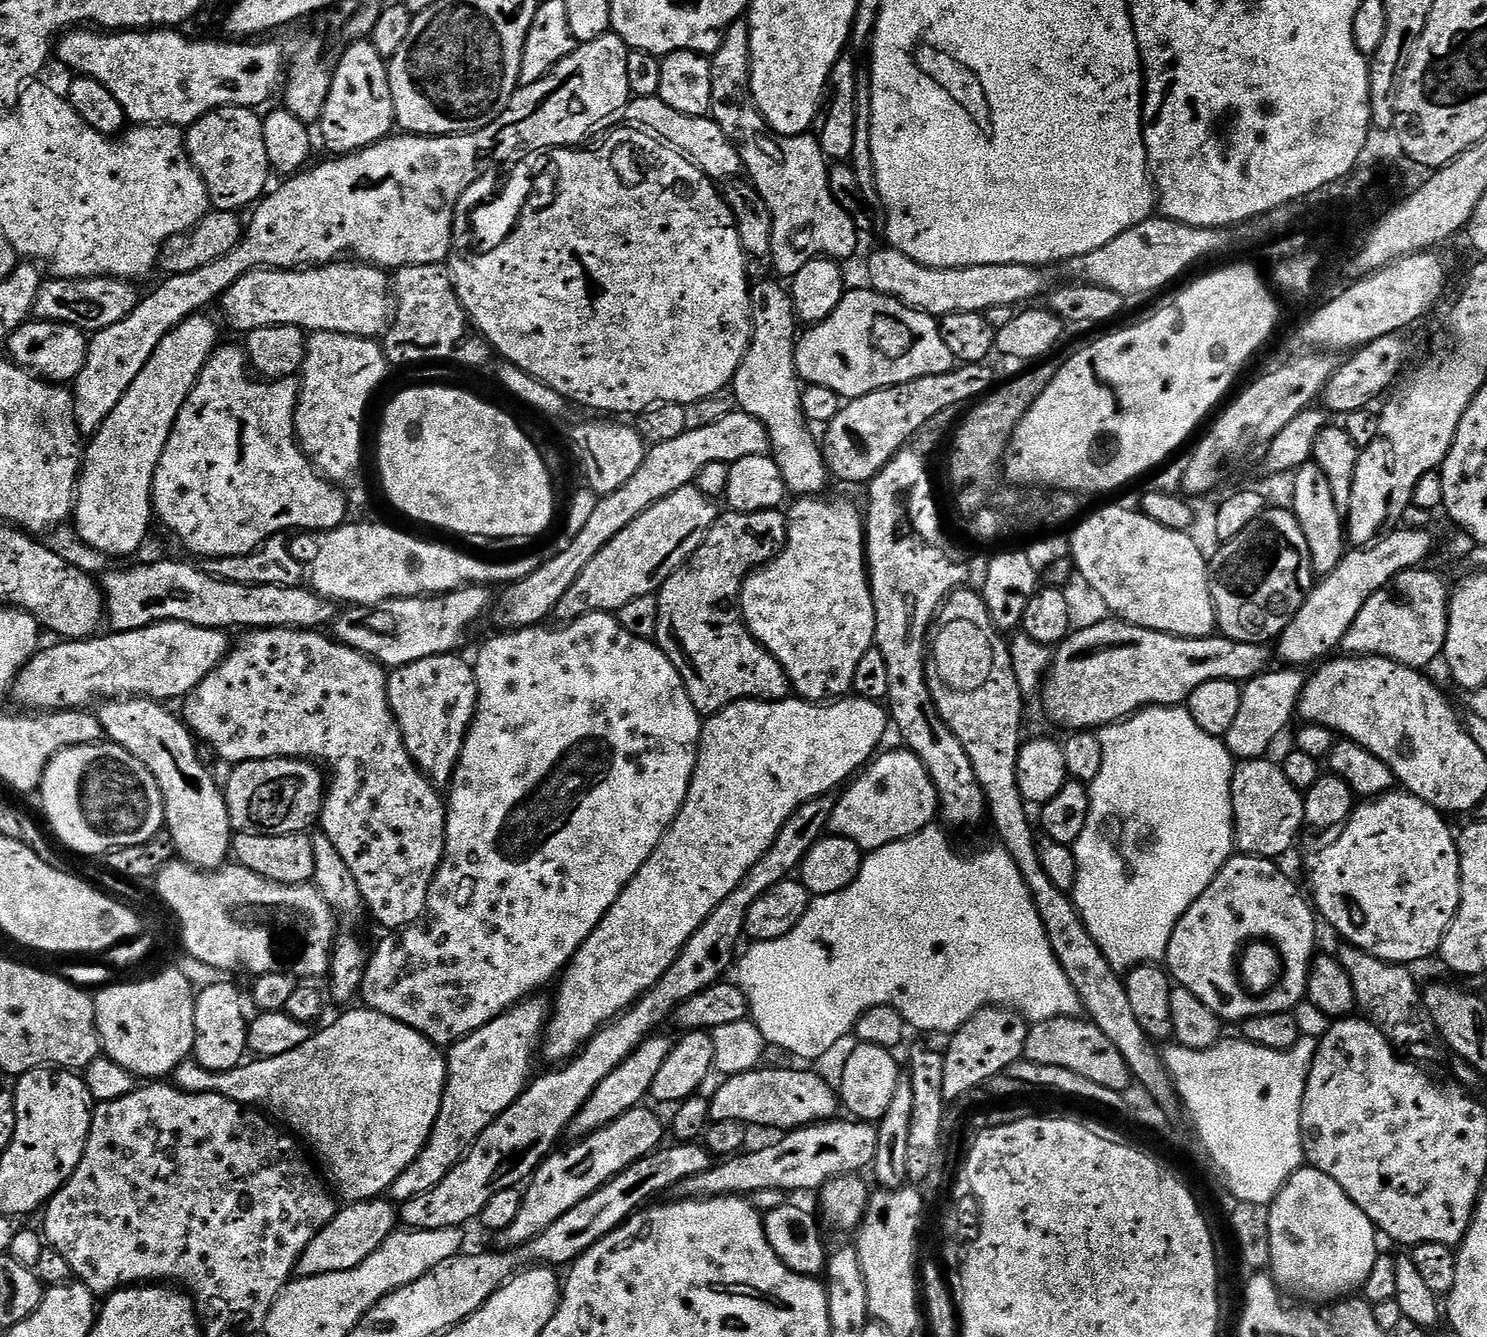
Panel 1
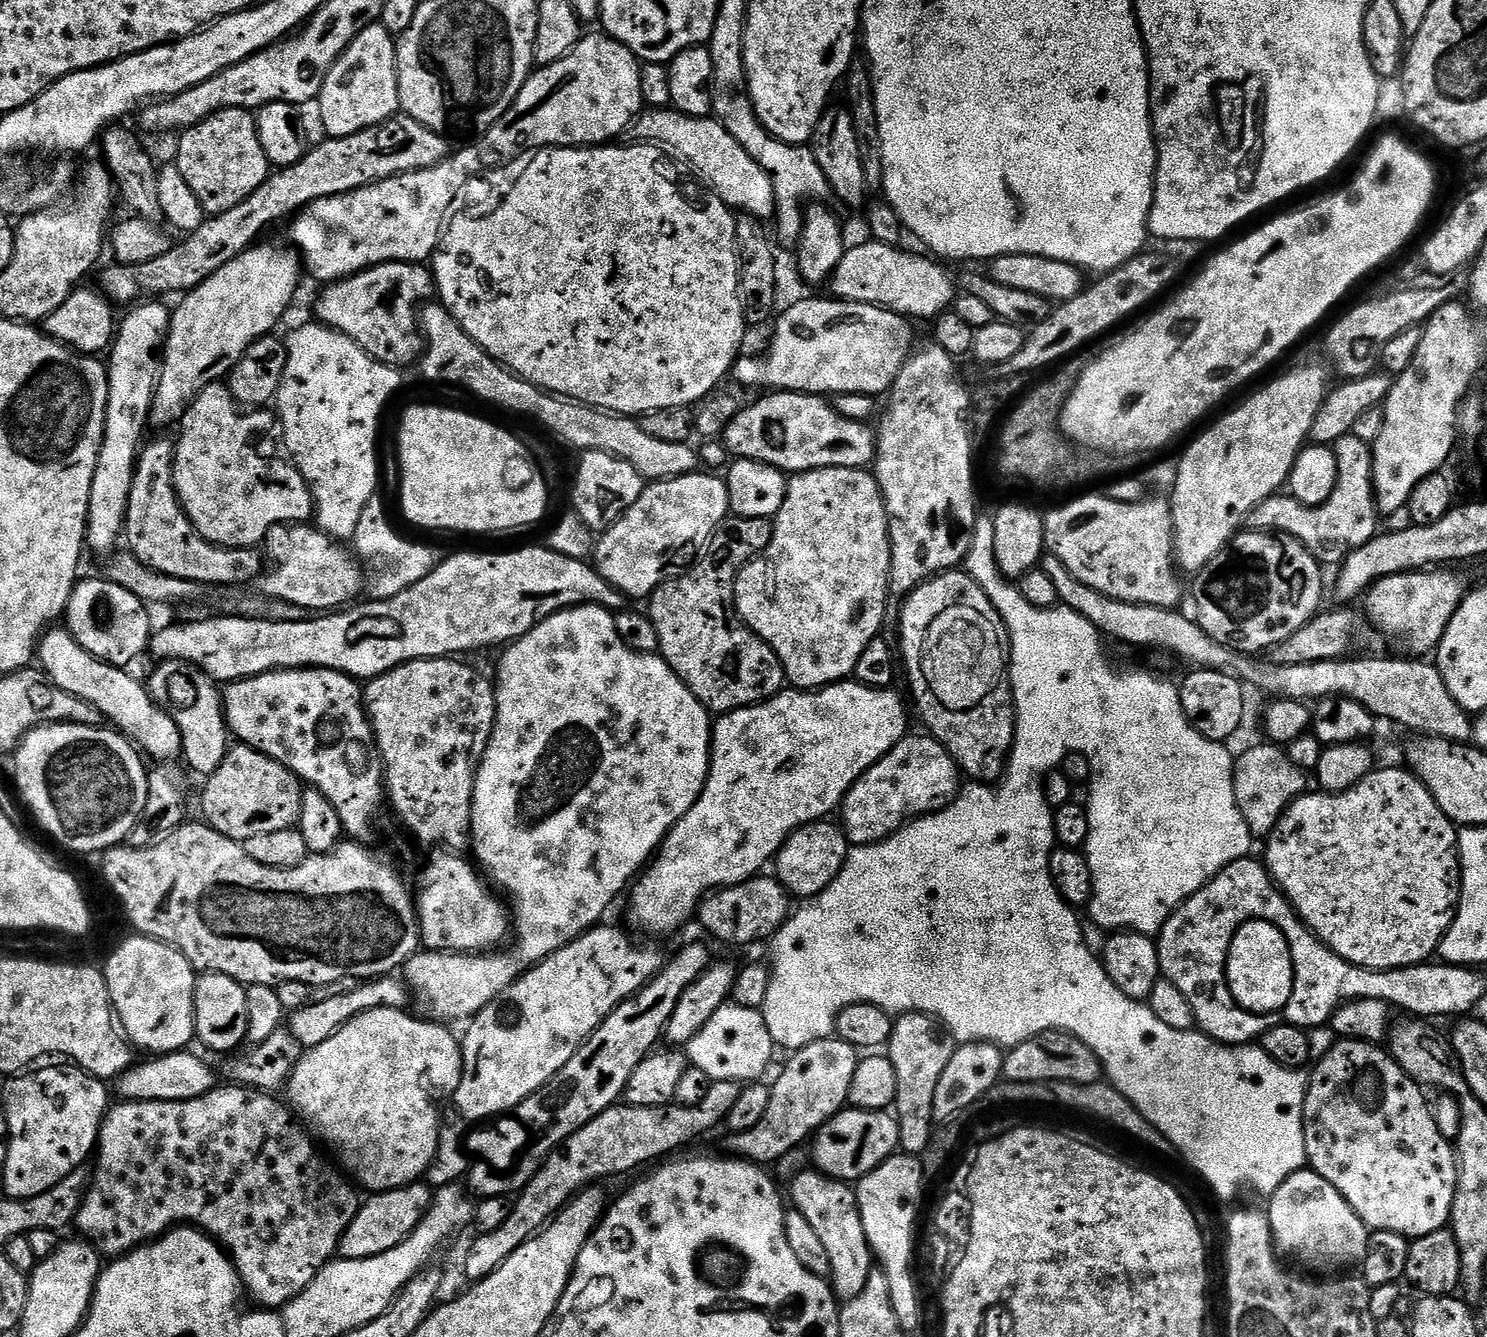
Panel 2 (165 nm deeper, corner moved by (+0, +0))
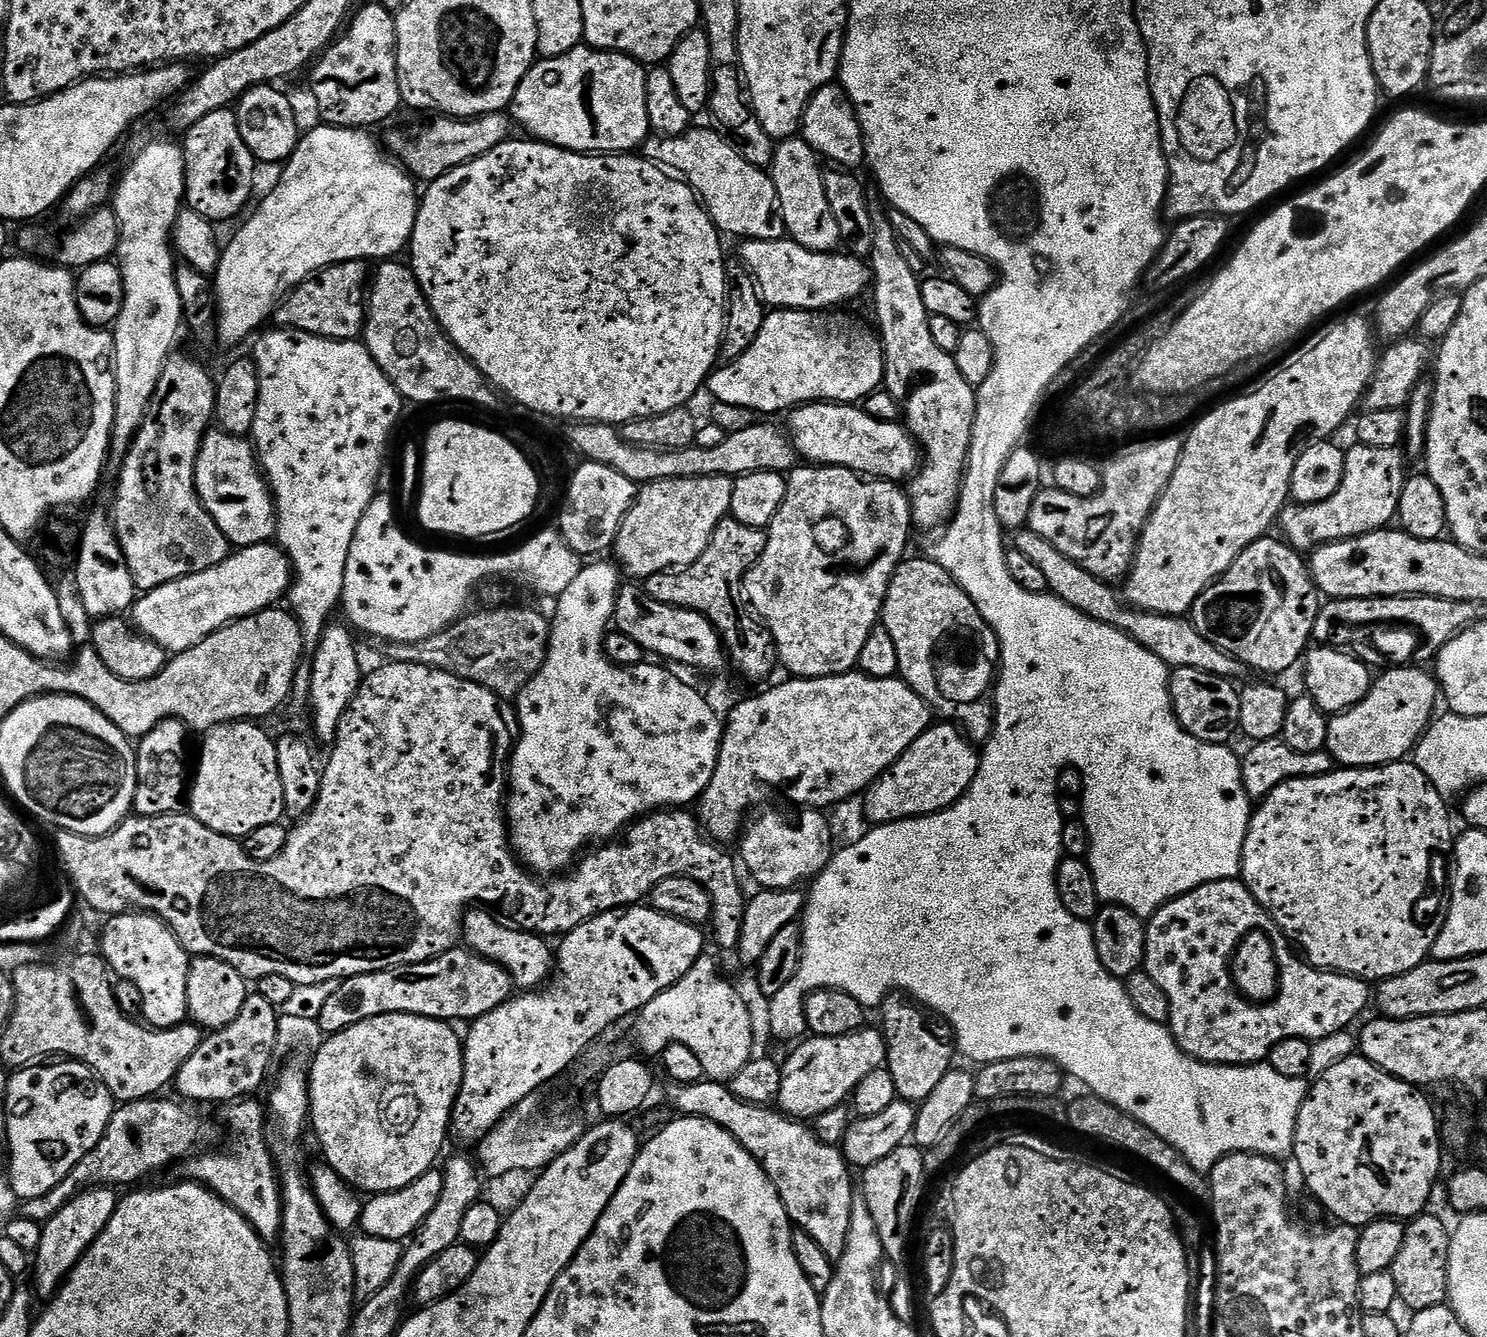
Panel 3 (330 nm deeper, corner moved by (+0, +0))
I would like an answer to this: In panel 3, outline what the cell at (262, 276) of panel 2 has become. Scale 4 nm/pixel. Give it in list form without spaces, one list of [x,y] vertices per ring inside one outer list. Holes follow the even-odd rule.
[[[321,123],[320,128],[312,128],[301,135],[298,146],[294,154],[283,165],[284,173],[280,176],[280,181],[268,192],[268,197],[256,208],[256,213],[237,230],[232,236],[232,241],[223,245],[220,253],[220,266],[214,274],[214,332],[224,344],[240,344],[247,336],[255,337],[257,333],[265,327],[267,320],[275,313],[279,303],[288,295],[292,289],[311,280],[316,273],[323,268],[328,268],[332,264],[345,264],[351,260],[362,260],[365,262],[384,262],[389,258],[396,258],[400,251],[409,247],[414,222],[416,221],[416,210],[418,207],[418,187],[417,181],[409,176],[407,171],[399,163],[394,162],[391,155],[386,154],[381,141],[376,140],[371,135],[371,131],[363,128],[338,128],[334,124]]]

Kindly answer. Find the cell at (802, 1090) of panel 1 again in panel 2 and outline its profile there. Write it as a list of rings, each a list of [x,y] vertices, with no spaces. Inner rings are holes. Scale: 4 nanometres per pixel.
[[[713,1081],[710,1090],[706,1090],[706,1098],[702,1098],[702,1102],[694,1102],[694,1106],[682,1106],[675,1102],[658,1108],[613,1106],[602,1114],[598,1114],[590,1122],[586,1122],[586,1126],[579,1128],[569,1140],[564,1141],[549,1155],[540,1169],[529,1178],[528,1185],[520,1189],[518,1195],[511,1201],[506,1222],[502,1222],[498,1230],[481,1232],[475,1237],[477,1240],[469,1246],[468,1253],[464,1256],[464,1272],[469,1276],[469,1281],[484,1280],[491,1272],[498,1270],[498,1266],[502,1266],[502,1262],[510,1258],[515,1248],[532,1239],[573,1196],[600,1182],[603,1176],[620,1176],[623,1172],[634,1171],[639,1164],[651,1165],[661,1158],[671,1157],[679,1153],[676,1152],[679,1148],[684,1148],[691,1140],[698,1139],[703,1132],[708,1132],[719,1124],[721,1127],[727,1121],[740,1089],[741,1085],[734,1081]]]

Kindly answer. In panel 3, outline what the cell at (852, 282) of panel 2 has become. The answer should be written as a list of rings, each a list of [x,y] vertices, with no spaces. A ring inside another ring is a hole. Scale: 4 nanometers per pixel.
[[[791,238],[744,240],[741,245],[739,259],[752,273],[760,298],[769,309],[822,312],[844,306],[840,304],[856,300],[869,291],[870,268],[861,257],[806,250]]]

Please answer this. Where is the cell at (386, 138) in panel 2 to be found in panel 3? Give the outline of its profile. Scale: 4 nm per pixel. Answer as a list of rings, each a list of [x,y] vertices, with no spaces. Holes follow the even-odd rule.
[[[507,111],[471,118],[436,118],[433,124],[408,128],[405,132],[400,128],[392,128],[382,136],[382,144],[403,165],[409,176],[420,182],[431,182],[494,150],[494,146],[513,139],[512,128],[514,129],[514,121]]]

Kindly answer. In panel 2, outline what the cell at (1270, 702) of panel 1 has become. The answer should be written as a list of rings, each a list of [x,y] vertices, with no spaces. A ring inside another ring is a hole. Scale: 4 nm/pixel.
[[[1417,570],[1415,572],[1399,572],[1393,576],[1384,576],[1367,589],[1364,600],[1364,612],[1372,624],[1377,624],[1386,635],[1392,639],[1396,648],[1401,648],[1401,653],[1412,658],[1424,658],[1435,653],[1442,642],[1442,634],[1446,634],[1446,626],[1450,626],[1450,618],[1458,610],[1458,606],[1466,595],[1466,587],[1455,576],[1452,570]]]

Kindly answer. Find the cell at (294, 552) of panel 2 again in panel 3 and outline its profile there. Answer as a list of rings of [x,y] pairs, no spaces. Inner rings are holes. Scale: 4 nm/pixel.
[[[275,543],[233,551],[218,566],[166,582],[143,593],[130,609],[135,631],[169,654],[185,652],[234,620],[279,605],[292,586],[292,563]]]

